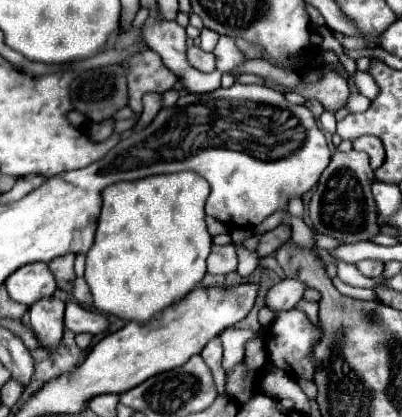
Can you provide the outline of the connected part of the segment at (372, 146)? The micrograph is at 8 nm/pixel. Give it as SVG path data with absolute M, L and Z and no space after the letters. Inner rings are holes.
M362 135L362 137L358 137L358 139L354 141L354 149L366 151L366 153L370 155L370 165L372 165L372 169L378 169L378 167L384 163L384 159L386 159L386 155L384 155L384 145L382 145L382 141L380 141L378 137L374 137L374 135Z

